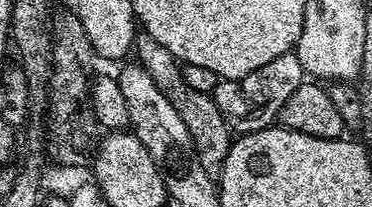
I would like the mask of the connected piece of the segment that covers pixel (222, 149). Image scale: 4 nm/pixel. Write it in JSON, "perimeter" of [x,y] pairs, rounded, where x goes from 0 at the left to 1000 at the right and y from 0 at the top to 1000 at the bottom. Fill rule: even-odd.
{"perimeter":[[[390,150],[368,164],[358,251],[371,256],[368,309],[390,324],[398,362],[409,362],[419,420],[430,420],[430,440],[452,459],[452,498],[462,498],[462,517],[484,536],[484,575],[495,575],[495,614],[505,614],[505,652],[516,652],[516,691],[538,768],[538,807],[548,807],[548,826],[567,845],[594,836],[597,792],[618,725],[624,628],[591,556],[573,464],[505,420],[505,401],[495,401],[489,314],[468,280],[462,246],[452,246],[452,227],[430,227],[430,208],[419,208],[419,188],[409,188]]]}

